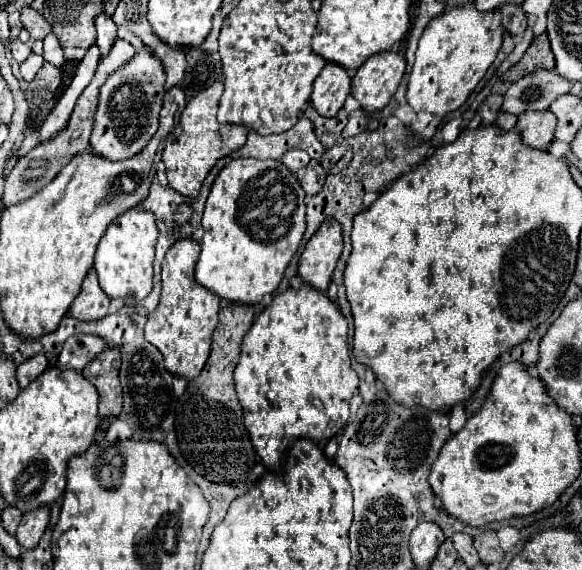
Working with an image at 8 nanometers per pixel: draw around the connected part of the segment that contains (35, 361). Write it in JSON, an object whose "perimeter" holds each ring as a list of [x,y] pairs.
{"perimeter":[[[33,356],[31,360],[23,362],[17,366],[17,382],[19,388],[27,388],[29,382],[33,382],[37,376],[41,376],[47,368],[47,358],[45,356]]]}

